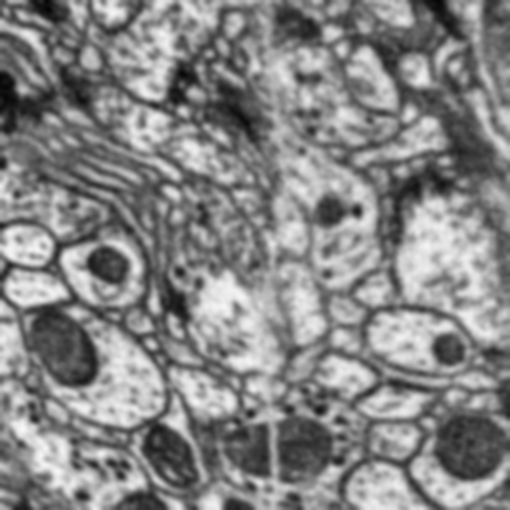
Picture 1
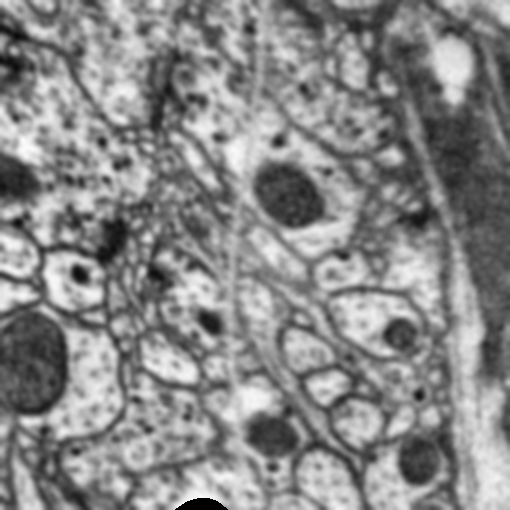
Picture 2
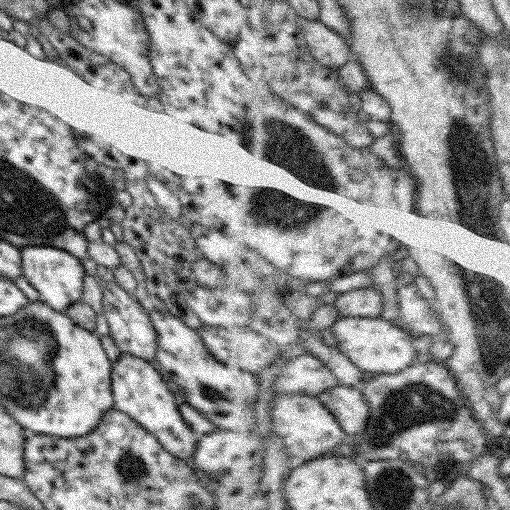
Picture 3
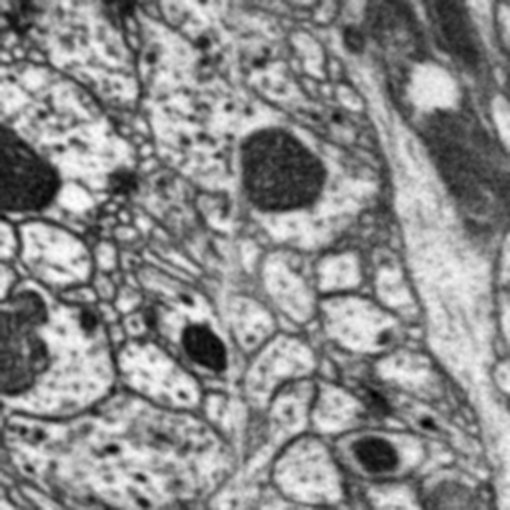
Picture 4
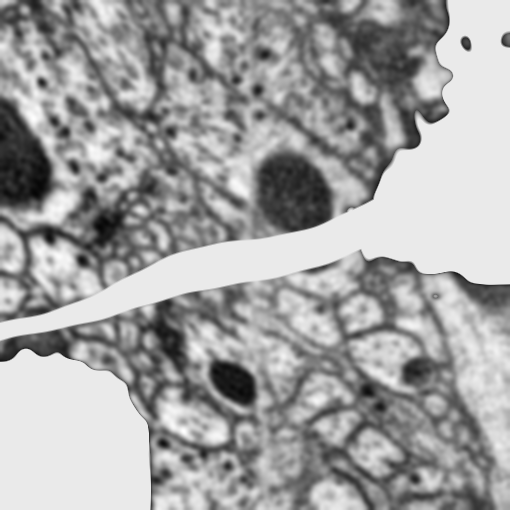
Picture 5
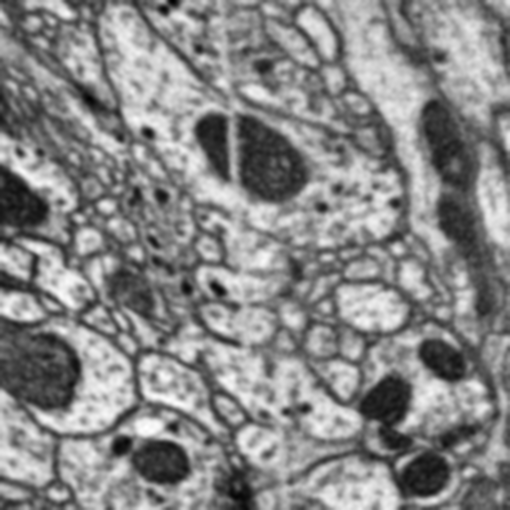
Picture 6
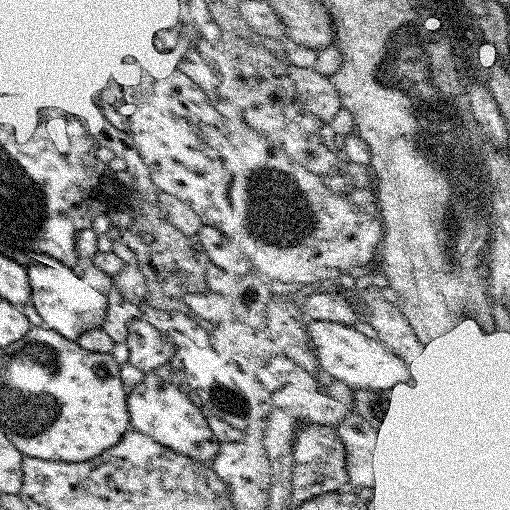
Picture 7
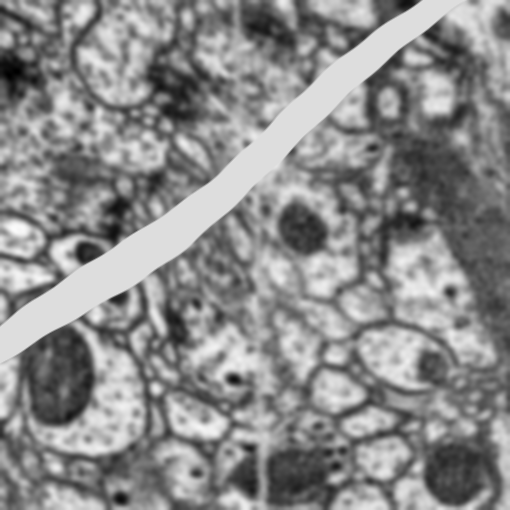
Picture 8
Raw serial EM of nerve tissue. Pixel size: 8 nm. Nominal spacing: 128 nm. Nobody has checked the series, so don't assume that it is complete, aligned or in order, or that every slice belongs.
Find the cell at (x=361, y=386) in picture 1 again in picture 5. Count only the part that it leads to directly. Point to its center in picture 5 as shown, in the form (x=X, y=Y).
(x=323, y=392)

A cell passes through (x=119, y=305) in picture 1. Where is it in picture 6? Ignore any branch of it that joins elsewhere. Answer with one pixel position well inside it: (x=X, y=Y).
(x=65, y=277)

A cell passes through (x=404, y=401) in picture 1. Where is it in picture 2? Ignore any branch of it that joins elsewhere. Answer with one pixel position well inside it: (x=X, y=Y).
(x=326, y=388)

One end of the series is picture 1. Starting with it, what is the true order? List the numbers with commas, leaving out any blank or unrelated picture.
1, 8, 2, 5, 4, 7, 3, 6

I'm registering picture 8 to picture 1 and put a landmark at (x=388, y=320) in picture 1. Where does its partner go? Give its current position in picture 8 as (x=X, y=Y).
(x=379, y=338)

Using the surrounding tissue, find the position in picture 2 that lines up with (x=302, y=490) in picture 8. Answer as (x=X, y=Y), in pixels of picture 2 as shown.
(x=278, y=449)

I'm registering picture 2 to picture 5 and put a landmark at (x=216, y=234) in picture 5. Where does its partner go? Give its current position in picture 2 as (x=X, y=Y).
(x=210, y=219)

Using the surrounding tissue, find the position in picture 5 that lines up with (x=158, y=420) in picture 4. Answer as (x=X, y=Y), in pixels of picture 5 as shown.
(x=189, y=457)

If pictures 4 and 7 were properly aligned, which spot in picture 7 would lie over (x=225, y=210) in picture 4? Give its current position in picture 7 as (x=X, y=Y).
(x=227, y=244)

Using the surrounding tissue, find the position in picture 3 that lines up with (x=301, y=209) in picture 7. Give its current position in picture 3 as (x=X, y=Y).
(x=324, y=176)

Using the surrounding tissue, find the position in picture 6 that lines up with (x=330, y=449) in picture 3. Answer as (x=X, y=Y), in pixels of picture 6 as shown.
(x=356, y=445)

